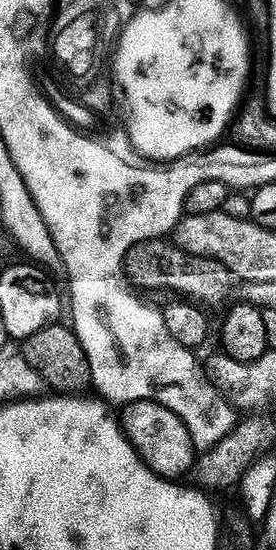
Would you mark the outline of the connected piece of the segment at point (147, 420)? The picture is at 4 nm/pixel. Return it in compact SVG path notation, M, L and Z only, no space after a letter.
M136 402L129 403L124 407L124 423L122 419L122 432L124 438L131 443L137 455L140 457L141 463L144 463L148 468L169 481L179 480L179 475L184 475L197 462L198 450L191 435L188 432L186 424L177 417L170 409L163 407L156 402Z

